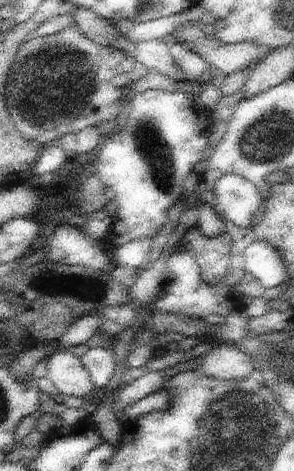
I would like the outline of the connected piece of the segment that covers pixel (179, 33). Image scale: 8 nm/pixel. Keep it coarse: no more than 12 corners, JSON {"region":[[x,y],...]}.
{"region":[[200,23],[171,33],[227,76],[255,68],[273,49],[222,43]]}

